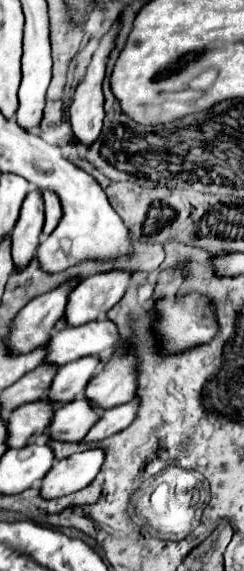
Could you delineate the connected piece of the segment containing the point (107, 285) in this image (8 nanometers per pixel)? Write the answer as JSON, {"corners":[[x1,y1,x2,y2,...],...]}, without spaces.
{"corners":[[109,270,89,276,71,292,71,300,65,308,65,318,69,326,79,326,87,320,97,320,105,316,125,294,131,270]]}

